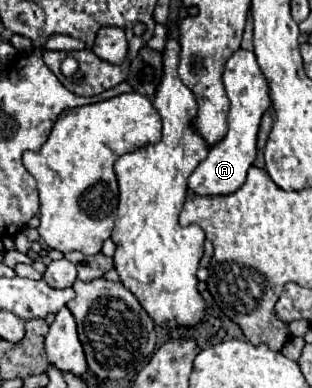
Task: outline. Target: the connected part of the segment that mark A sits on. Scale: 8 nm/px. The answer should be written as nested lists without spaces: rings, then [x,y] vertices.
[[[237,50],[225,64],[223,72],[223,84],[227,98],[231,102],[227,126],[227,136],[213,148],[209,148],[209,156],[197,166],[197,170],[189,176],[189,190],[193,190],[199,196],[229,196],[237,188],[243,186],[247,170],[251,168],[255,156],[257,156],[257,130],[263,112],[271,106],[269,98],[269,86],[259,70],[259,64],[255,60],[253,52]]]

